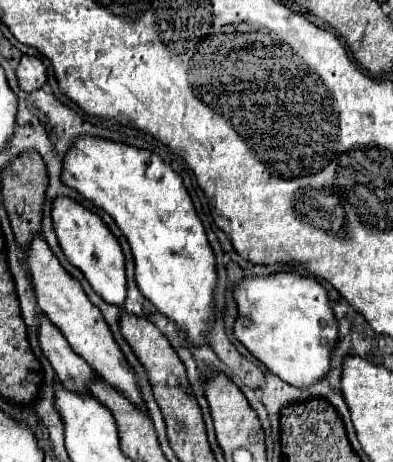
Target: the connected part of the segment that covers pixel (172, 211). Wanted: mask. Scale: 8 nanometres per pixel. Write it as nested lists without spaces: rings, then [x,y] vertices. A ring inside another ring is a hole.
[[[82,134],[72,142],[68,154],[64,156],[62,180],[66,186],[76,188],[84,198],[92,200],[98,208],[106,210],[114,218],[116,226],[122,230],[132,248],[136,266],[134,278],[140,292],[144,292],[144,296],[148,296],[148,300],[156,304],[158,312],[184,328],[188,340],[192,340],[194,344],[208,344],[204,332],[210,328],[214,318],[216,258],[208,244],[204,226],[196,216],[192,200],[182,184],[182,178],[170,168],[170,164],[166,164],[154,152],[128,146],[124,142]]]

